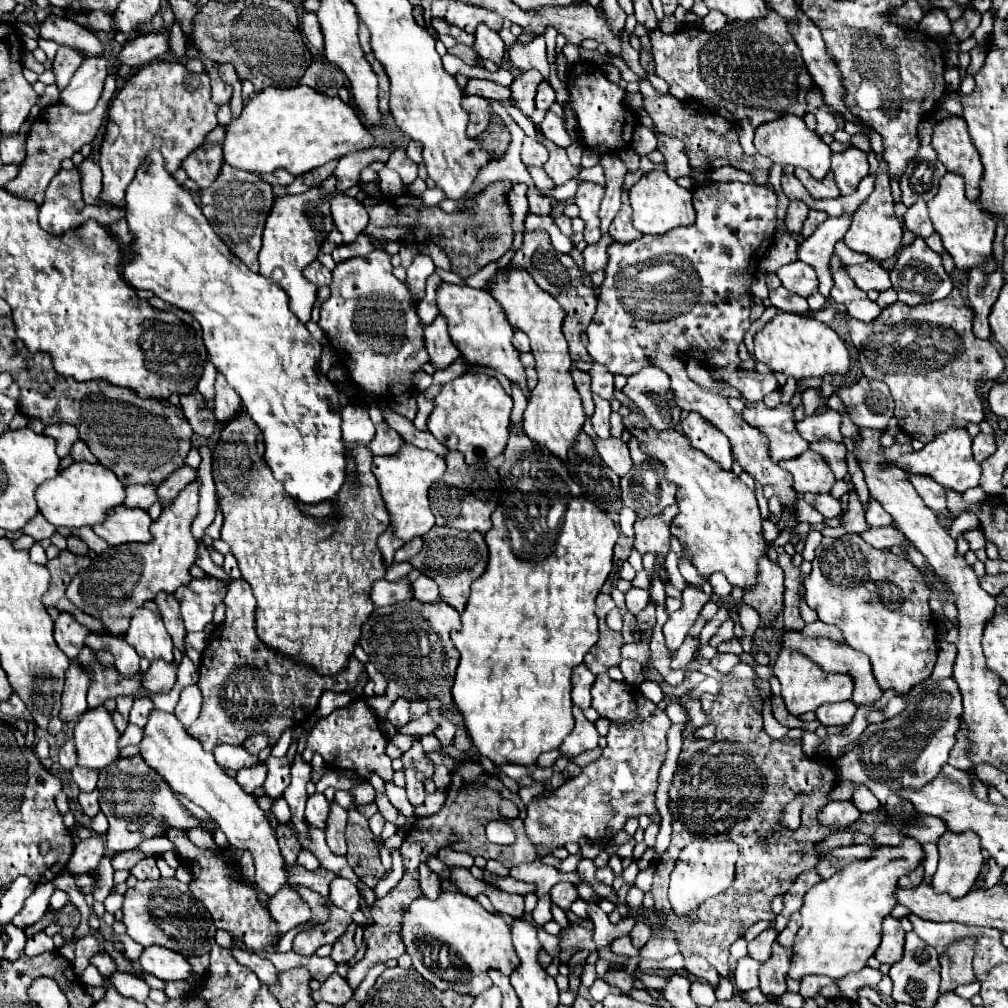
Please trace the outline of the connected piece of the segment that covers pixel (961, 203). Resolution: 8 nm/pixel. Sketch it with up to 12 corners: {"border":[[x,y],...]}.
{"border":[[946,173],[930,219],[958,269],[988,261],[996,223]]}

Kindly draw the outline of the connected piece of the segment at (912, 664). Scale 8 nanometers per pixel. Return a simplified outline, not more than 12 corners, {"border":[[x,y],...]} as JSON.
{"border":[[824,537],[804,601],[908,693],[938,645],[910,561]]}

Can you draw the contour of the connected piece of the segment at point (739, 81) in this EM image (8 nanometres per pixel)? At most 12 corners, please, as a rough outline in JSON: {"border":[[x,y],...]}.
{"border":[[774,9],[718,33],[654,29],[660,79],[732,123],[806,113]]}

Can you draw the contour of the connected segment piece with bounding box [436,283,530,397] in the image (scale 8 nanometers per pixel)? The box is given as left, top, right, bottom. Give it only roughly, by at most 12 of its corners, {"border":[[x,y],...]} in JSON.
{"border":[[442,283],[438,309],[474,365],[526,397],[512,325],[486,289]]}

